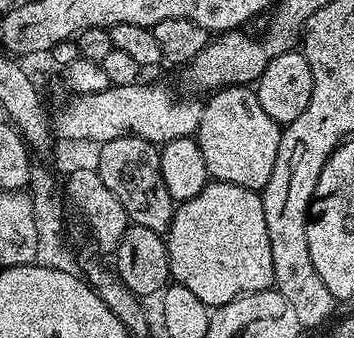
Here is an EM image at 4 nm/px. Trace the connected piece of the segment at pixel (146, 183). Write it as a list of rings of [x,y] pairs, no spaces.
[[[138,135],[131,137],[115,137],[115,141],[100,144],[95,169],[99,177],[103,177],[103,185],[115,193],[119,205],[127,213],[130,224],[143,229],[155,229],[168,232],[175,204],[171,193],[167,193],[167,185],[163,181],[161,168],[161,152],[158,144],[148,143]]]

